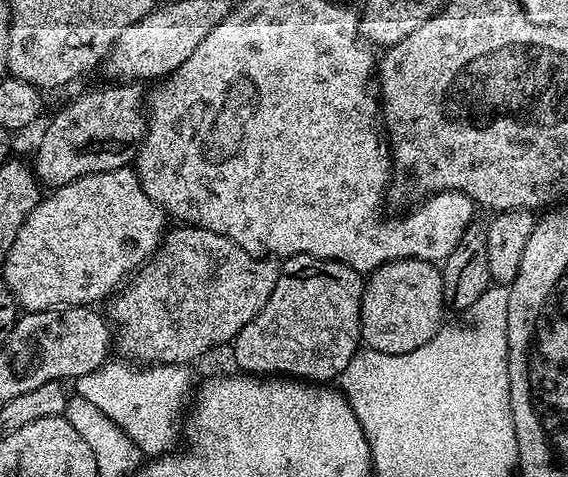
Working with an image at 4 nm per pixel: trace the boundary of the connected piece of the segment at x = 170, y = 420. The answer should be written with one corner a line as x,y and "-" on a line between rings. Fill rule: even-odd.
108,360
93,372
74,379
74,393
101,408
133,440
140,455
170,454
176,449
175,441
178,438
180,441
185,411
193,398
193,382
191,386
191,374
187,370
190,369
186,365
141,366

